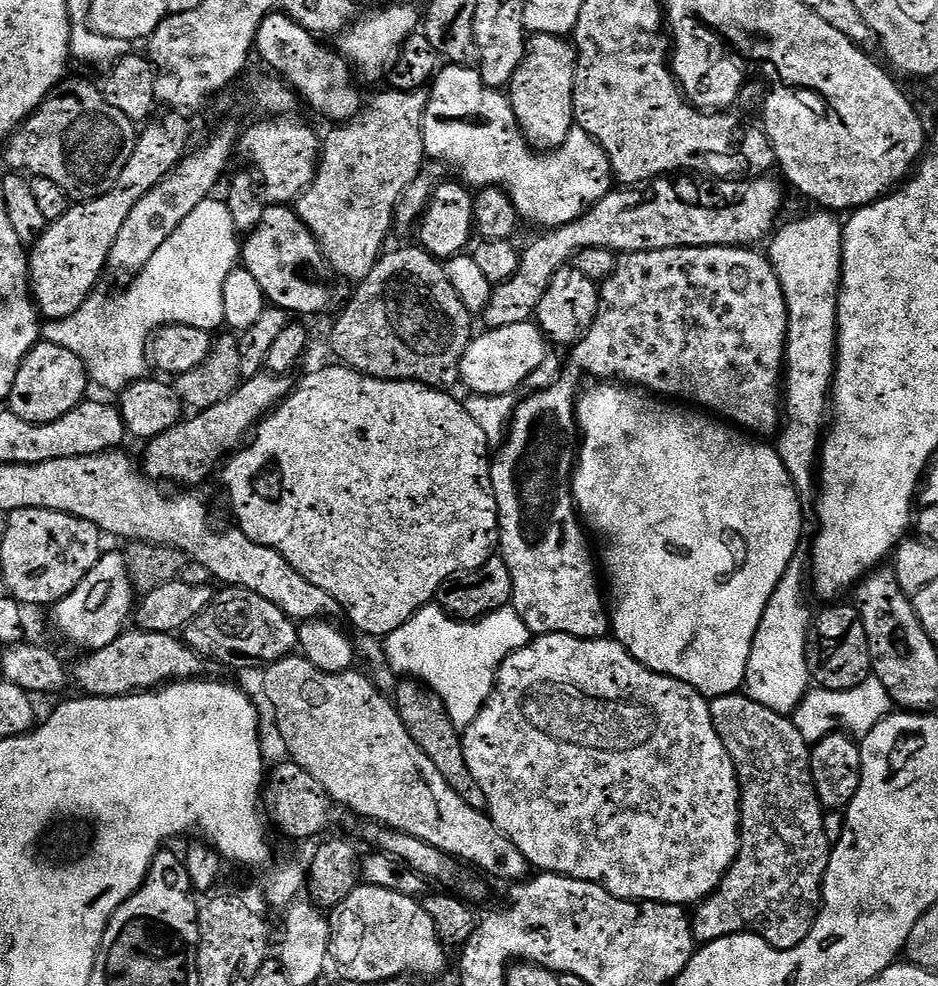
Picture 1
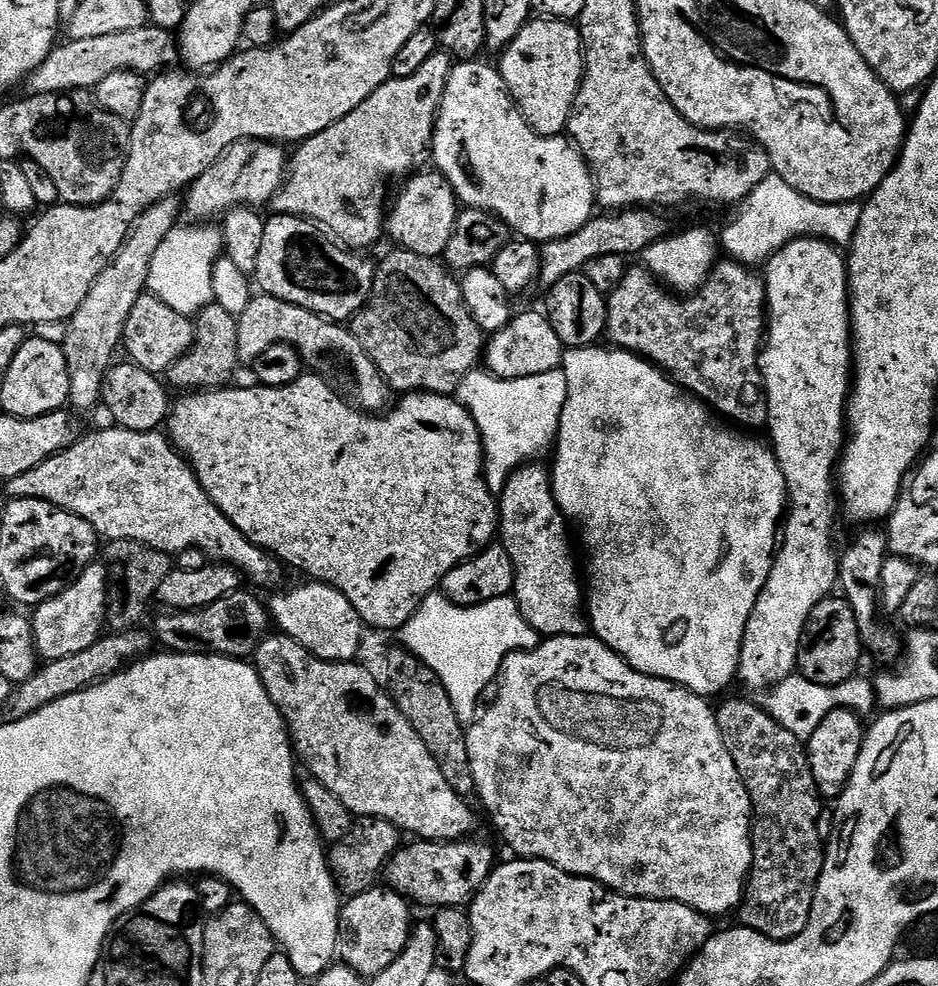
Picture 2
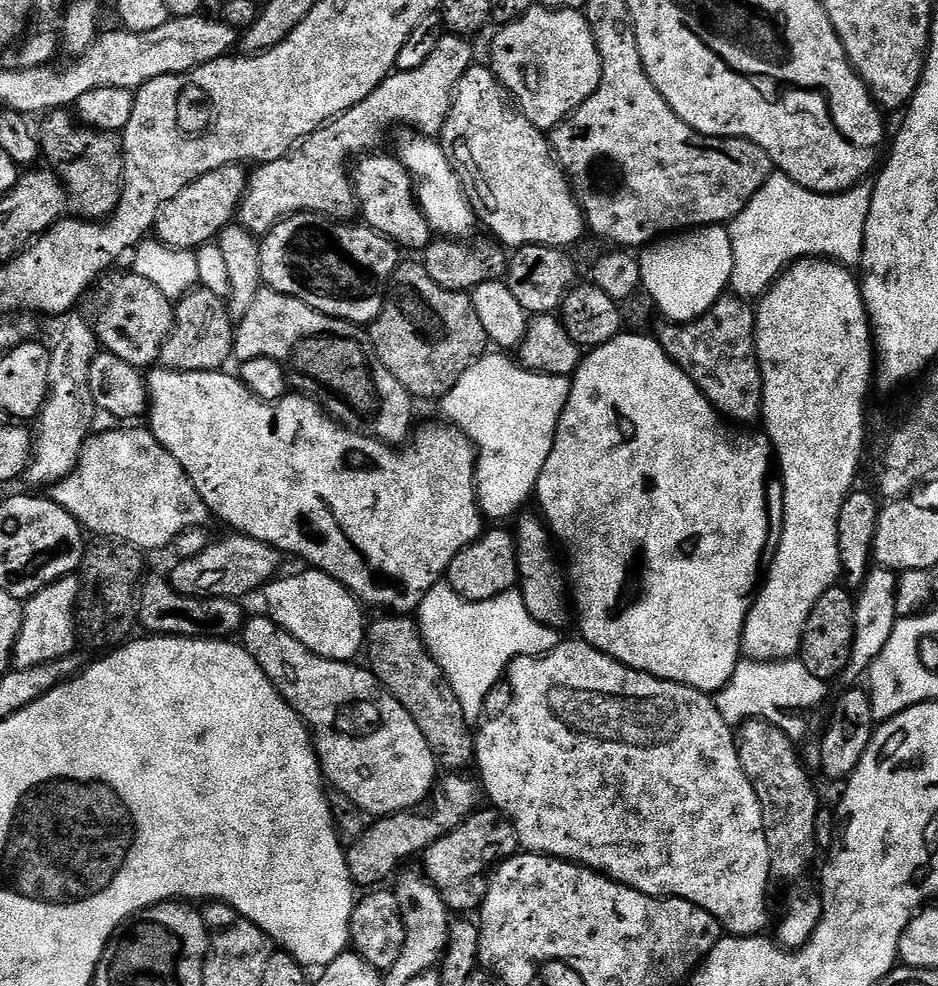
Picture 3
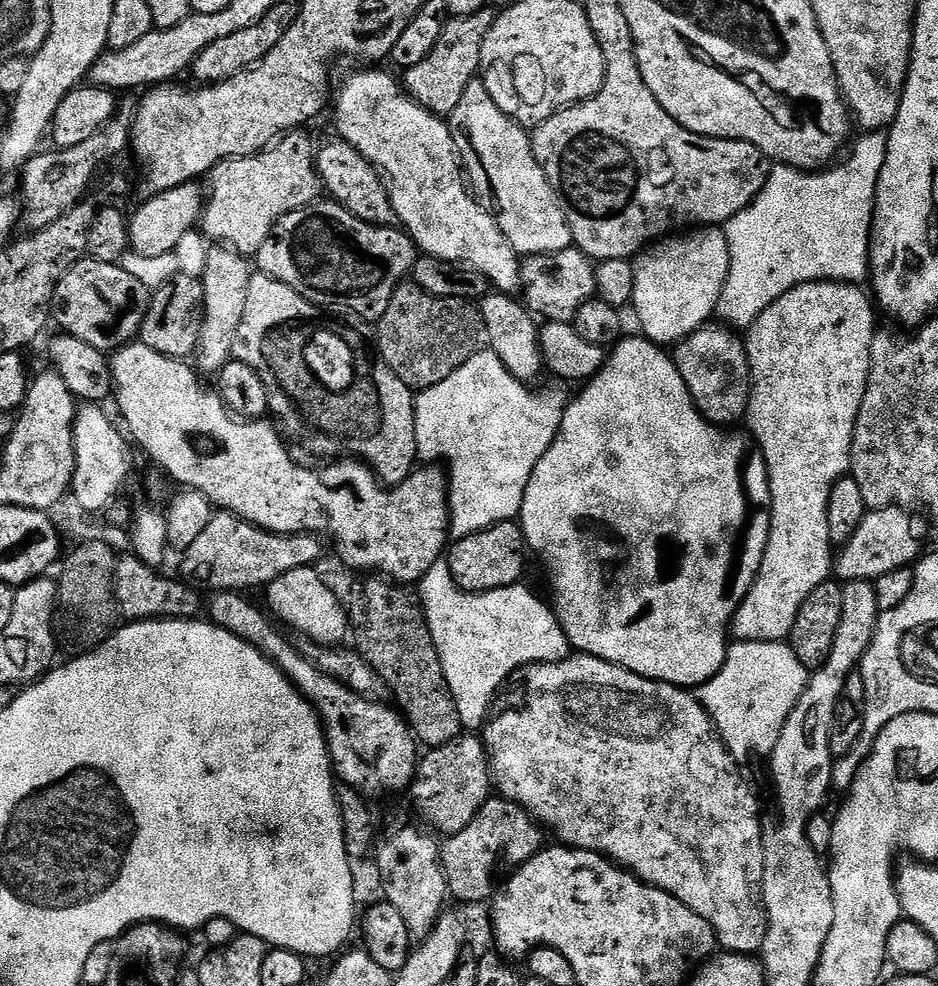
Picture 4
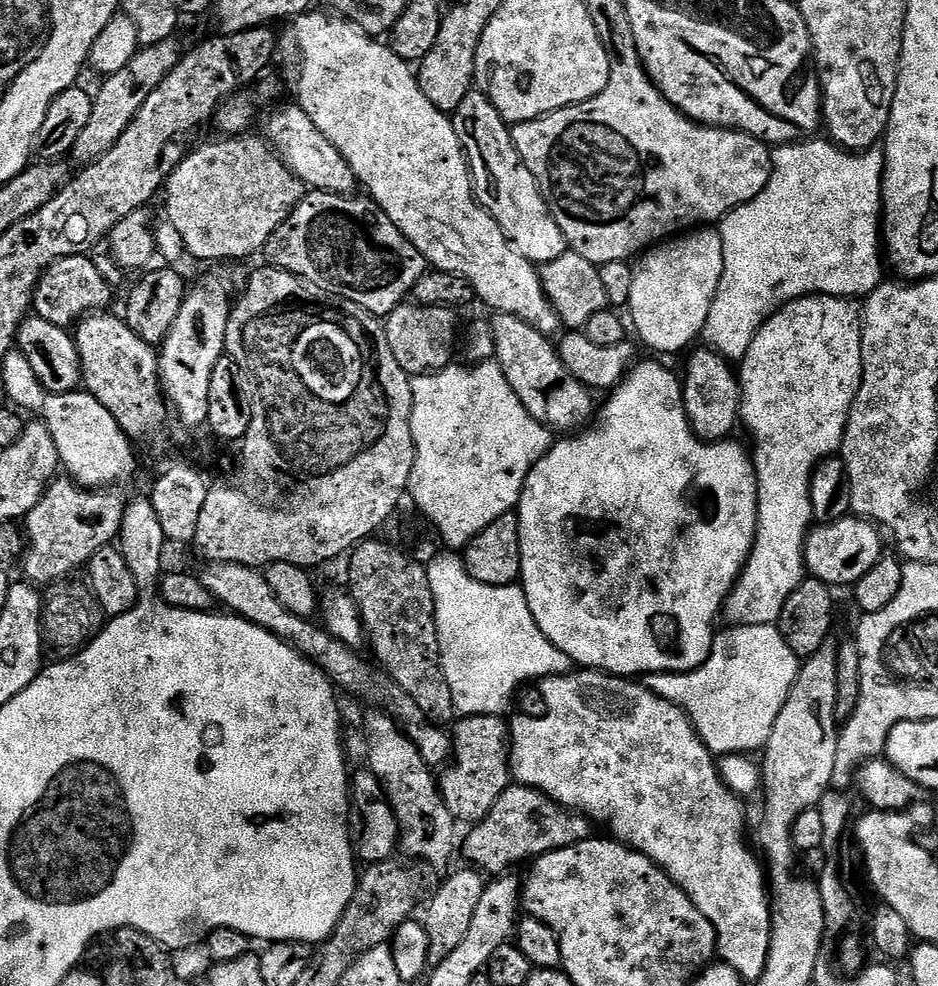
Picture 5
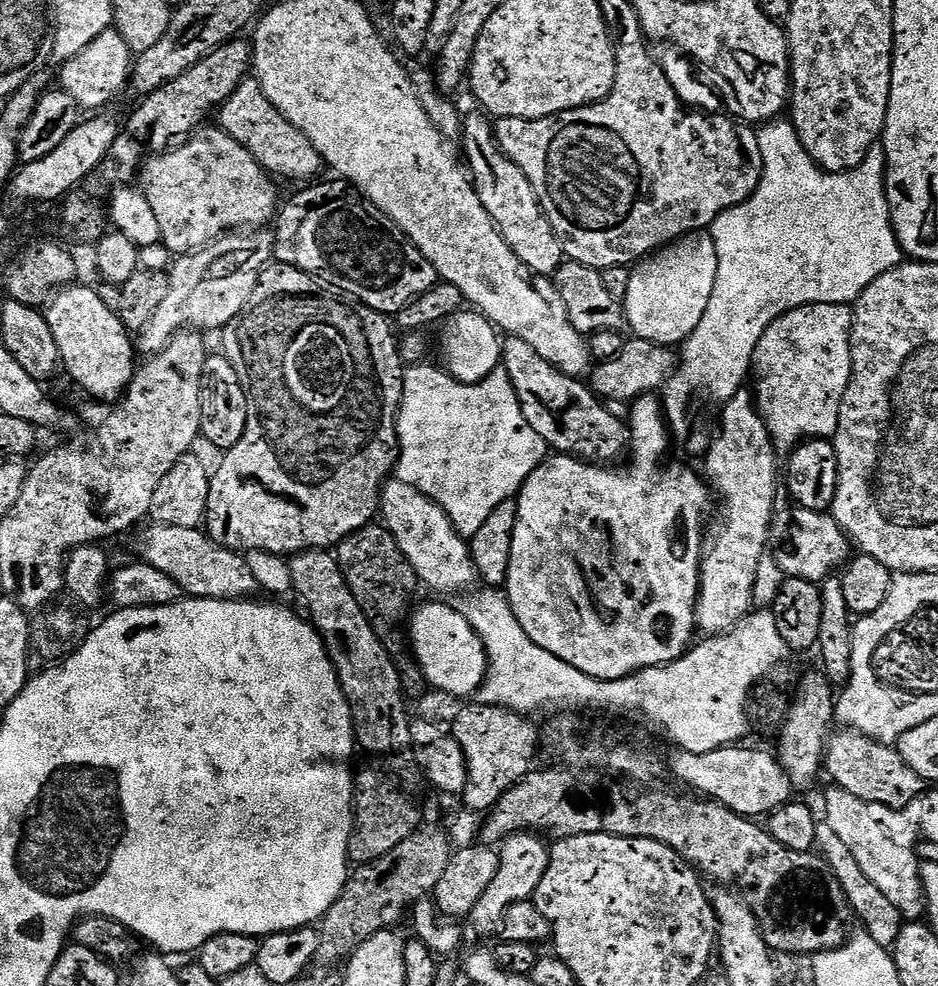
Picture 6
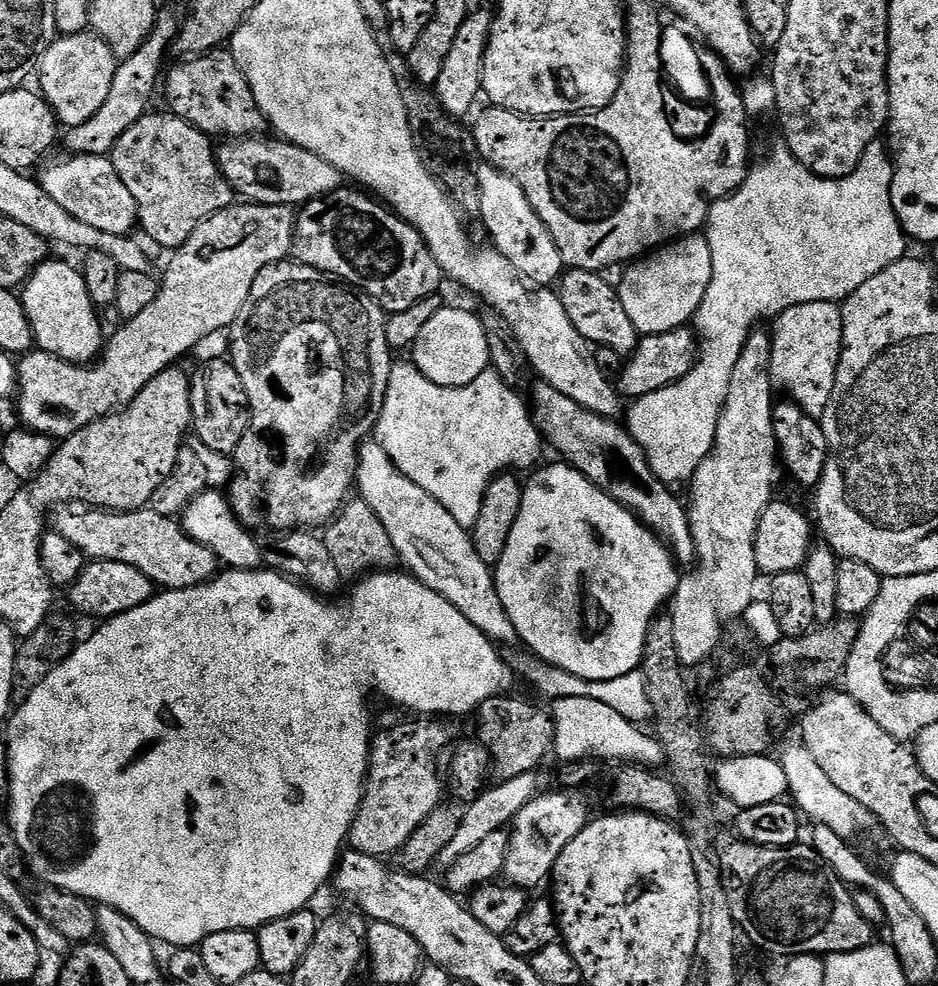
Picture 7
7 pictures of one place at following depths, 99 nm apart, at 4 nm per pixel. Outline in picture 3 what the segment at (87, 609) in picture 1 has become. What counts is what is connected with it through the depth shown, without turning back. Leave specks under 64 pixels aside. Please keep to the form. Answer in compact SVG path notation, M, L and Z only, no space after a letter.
M70 575L46 586L26 601L22 630L18 634L14 653L15 667L42 666L42 662L70 656L77 651L78 605L81 587L81 581L75 575Z

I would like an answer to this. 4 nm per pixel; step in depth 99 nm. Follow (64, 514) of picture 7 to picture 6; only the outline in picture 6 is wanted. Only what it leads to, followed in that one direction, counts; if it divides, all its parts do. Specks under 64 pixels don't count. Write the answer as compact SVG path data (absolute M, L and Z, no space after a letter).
M157 524L150 527L144 540L143 563L170 574L178 582L185 597L198 600L243 600L255 597L258 585L250 570L247 559L239 551L224 548L208 537L207 531L199 527L185 527Z

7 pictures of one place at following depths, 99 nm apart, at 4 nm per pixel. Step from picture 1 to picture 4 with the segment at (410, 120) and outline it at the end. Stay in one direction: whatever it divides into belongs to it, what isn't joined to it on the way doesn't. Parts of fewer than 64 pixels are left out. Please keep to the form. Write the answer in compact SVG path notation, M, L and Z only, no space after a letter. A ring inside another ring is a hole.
M485 10L478 14L449 19L448 24L438 38L438 46L434 46L434 50L430 50L430 54L426 54L426 58L423 62L418 62L418 66L407 69L403 73L402 87L404 91L412 99L419 102L426 111L433 112L435 116L447 118L452 115L454 106L458 106L458 102L462 102L462 94L466 94L466 86L471 80L477 79L480 72L482 42L486 42L486 34L490 30L494 19L493 13L490 13L491 11ZM293 130L265 151L257 152L254 156L235 156L229 160L220 160L212 167L206 177L208 188L206 184L204 211L199 222L199 227L209 241L232 248L245 258L255 257L266 238L270 238L273 226L283 216L321 199L322 185L316 169L317 145L312 144L311 138L302 133L303 131Z

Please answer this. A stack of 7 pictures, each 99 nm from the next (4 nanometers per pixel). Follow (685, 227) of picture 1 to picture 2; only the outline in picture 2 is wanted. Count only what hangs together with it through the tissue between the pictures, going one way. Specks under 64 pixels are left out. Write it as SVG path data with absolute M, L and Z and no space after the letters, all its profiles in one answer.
M643 207L631 210L616 210L611 214L600 214L586 222L582 230L574 230L566 238L549 240L540 248L540 278L541 289L547 290L554 286L566 274L583 272L585 266L592 259L602 258L603 255L620 255L632 258L632 255L644 253L655 240L662 240L666 235L664 220L655 216L655 211L645 210Z

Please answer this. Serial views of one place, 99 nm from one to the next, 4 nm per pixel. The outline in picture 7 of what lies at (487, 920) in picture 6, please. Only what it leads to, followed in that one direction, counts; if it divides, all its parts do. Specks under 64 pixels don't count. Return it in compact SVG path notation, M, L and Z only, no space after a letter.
M559 790L560 792L548 792L537 794L518 814L513 818L508 832L508 850L506 852L506 866L502 873L503 879L511 887L533 890L543 880L547 881L556 868L558 858L574 838L578 838L581 830L588 825L590 813L588 813L588 800L580 790Z

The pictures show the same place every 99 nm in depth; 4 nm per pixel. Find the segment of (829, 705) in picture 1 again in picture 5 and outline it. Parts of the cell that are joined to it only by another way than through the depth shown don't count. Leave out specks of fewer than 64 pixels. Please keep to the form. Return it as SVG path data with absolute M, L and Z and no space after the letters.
M776 624L766 626L731 626L717 631L712 637L712 649L702 666L689 672L658 672L649 675L646 687L655 696L661 696L666 702L678 706L700 735L700 741L712 751L713 757L738 754L759 753L766 746L770 733L774 731L774 722L786 706L786 698L794 686L800 672L801 657L790 650L786 638L780 633Z

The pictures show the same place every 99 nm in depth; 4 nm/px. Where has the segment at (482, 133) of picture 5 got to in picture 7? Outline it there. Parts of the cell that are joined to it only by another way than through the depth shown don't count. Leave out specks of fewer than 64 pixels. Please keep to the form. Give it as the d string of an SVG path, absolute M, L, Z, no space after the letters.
M491 166L481 167L478 215L484 219L492 235L491 243L519 270L525 280L537 286L552 286L559 281L566 268L562 254L513 176L507 176Z

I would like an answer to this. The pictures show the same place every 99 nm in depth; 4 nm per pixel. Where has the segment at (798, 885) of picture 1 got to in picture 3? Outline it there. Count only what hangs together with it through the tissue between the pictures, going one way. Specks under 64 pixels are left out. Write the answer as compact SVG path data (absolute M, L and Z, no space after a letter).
M746 720L735 729L734 735L742 770L746 770L746 778L750 778L750 786L754 786L754 794L758 794L764 811L772 876L796 880L811 866L818 851L816 813L821 811L822 804L816 801L812 780L800 769L793 738L781 728L775 728L765 720Z

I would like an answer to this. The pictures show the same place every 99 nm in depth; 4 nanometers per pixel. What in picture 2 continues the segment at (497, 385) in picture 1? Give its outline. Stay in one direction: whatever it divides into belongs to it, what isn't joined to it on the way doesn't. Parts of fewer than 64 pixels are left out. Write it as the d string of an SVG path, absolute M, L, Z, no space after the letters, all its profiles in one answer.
M543 311L524 312L513 315L512 321L500 332L491 333L486 344L486 364L493 372L496 380L513 380L514 378L530 378L534 374L546 374L550 370L561 367L565 347L563 342L554 334L554 326L550 326L547 315Z

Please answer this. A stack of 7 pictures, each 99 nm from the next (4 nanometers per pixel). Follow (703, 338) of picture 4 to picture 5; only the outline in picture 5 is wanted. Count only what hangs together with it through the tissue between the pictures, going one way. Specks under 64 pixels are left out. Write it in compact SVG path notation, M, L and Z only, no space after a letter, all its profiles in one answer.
M703 350L688 360L682 371L684 409L688 421L698 439L715 442L729 439L740 420L740 382L733 365L719 352Z

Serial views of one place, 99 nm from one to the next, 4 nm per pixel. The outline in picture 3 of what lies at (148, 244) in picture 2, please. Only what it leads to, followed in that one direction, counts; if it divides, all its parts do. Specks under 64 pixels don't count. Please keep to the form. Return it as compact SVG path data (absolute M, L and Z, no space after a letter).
M69 315L63 321L65 324L60 332L60 341L56 345L53 343L50 348L52 361L48 397L34 424L32 458L26 473L26 480L36 490L44 490L58 483L76 468L82 446L93 435L92 423L98 417L94 394L90 392L90 362L94 362L98 351L96 330L89 321L87 324L76 315Z

